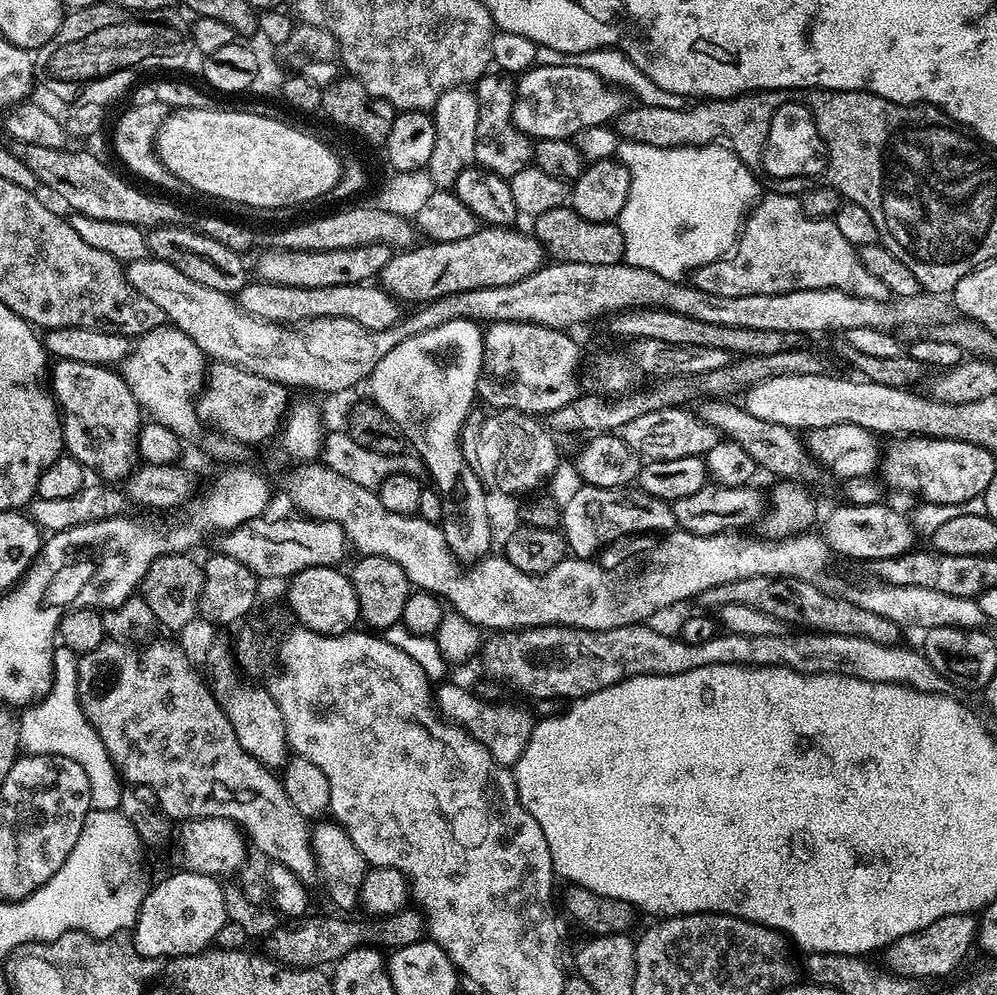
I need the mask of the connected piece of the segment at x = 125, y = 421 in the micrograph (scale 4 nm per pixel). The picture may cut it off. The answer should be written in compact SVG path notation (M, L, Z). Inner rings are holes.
M57 359L53 364L55 364L53 368L52 365L50 368L50 376L52 372L50 392L60 409L67 455L74 457L79 464L83 464L89 473L97 472L100 475L97 477L101 481L118 482L116 480L130 476L138 464L136 439L140 437L142 409L123 375L112 368L90 366L86 362Z

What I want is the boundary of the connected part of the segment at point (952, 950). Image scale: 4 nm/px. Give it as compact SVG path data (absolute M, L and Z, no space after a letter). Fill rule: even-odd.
M971 912L946 914L935 920L929 928L921 928L914 934L906 934L886 949L887 967L913 978L920 976L948 976L968 956L972 944L978 940L978 920Z

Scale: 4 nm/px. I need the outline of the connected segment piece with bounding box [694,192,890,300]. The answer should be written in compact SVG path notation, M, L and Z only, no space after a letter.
M772 192L761 195L749 211L740 239L736 241L734 251L727 258L715 260L712 264L697 269L694 274L695 287L706 294L715 296L741 296L742 294L786 294L794 290L818 290L833 288L842 290L858 298L887 300L890 293L866 266L862 266L857 245L846 242L838 230L835 219L815 220L807 216L800 205L799 195L787 196L784 192Z

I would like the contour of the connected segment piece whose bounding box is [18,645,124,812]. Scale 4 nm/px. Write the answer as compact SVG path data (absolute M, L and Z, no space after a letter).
M64 645L53 649L52 684L46 695L25 707L19 715L19 742L27 755L60 756L77 762L90 778L90 798L93 811L117 811L124 787L121 775L116 771L112 756L106 750L100 734L93 728L80 703L78 690L78 654Z

